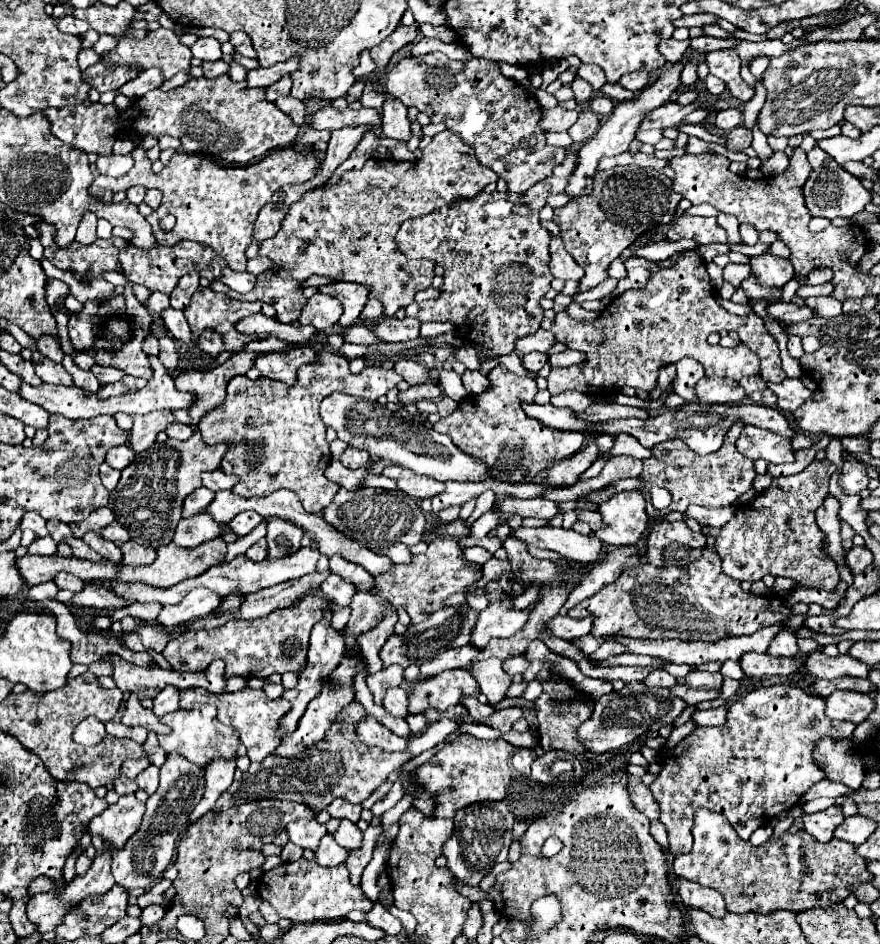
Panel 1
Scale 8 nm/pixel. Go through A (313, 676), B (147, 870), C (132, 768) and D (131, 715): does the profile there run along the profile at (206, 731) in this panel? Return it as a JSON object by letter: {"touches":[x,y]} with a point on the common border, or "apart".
{"A":"apart","B":{"touches":[186,758]},"C":"apart","D":{"touches":[166,725]}}

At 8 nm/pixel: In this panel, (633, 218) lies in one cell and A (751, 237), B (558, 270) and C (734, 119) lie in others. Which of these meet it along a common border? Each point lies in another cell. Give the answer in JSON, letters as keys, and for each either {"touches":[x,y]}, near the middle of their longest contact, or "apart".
{"A":"apart","B":{"touches":[573,257]},"C":"apart"}

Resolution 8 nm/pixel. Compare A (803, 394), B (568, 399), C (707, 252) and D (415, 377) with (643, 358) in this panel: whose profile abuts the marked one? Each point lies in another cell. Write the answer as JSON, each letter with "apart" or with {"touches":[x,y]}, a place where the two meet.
{"A":{"touches":[776,382]},"B":{"touches":[576,390]},"C":{"touches":[700,256]},"D":"apart"}

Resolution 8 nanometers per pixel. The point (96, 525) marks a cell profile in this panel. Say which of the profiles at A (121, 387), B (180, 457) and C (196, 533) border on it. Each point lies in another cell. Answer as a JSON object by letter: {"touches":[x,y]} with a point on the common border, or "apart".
{"A":"apart","B":{"touches":[111,511]},"C":"apart"}

